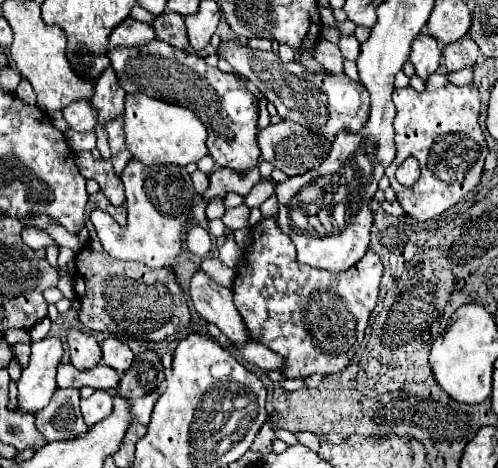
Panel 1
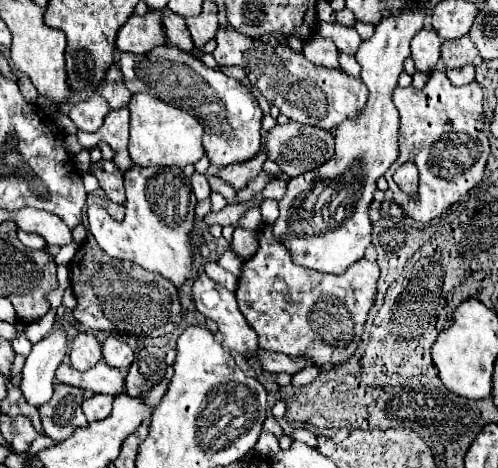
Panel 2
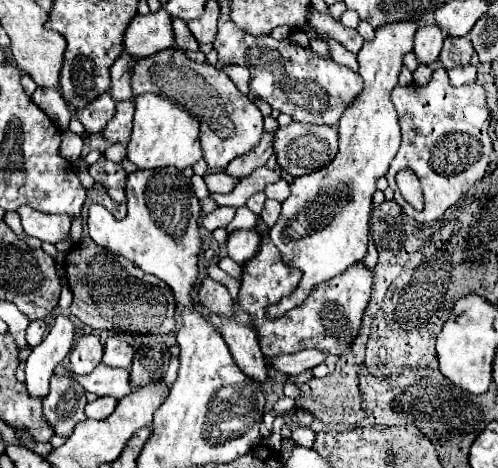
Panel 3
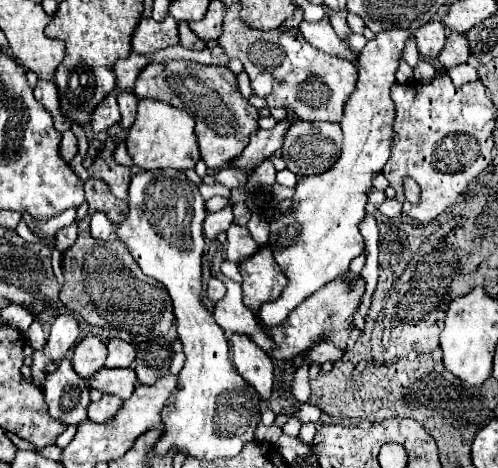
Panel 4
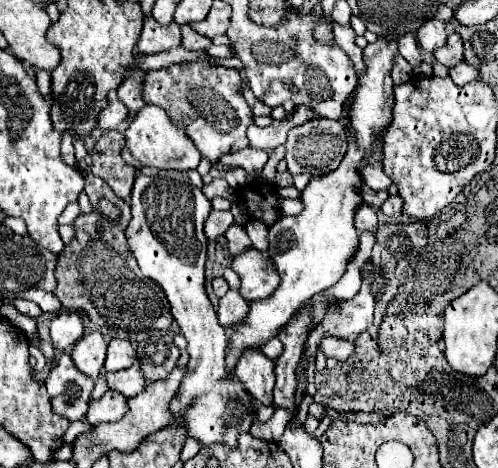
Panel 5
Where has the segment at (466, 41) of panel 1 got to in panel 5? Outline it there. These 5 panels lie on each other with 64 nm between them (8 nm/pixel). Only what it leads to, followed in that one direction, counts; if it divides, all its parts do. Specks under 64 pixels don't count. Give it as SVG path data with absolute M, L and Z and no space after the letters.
M452 32L452 34L448 36L448 42L444 44L444 48L436 50L434 56L436 56L436 60L438 60L440 64L444 64L446 68L458 66L460 62L464 62L464 44L462 44L462 38L460 38L456 32Z

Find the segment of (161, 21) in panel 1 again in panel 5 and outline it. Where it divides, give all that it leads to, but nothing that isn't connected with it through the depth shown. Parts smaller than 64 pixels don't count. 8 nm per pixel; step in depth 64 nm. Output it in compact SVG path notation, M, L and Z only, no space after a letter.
M184 24L184 26L180 26L180 28L182 28L182 46L184 46L186 50L206 50L206 48L212 44L212 40L200 36L200 34L194 32L188 24Z

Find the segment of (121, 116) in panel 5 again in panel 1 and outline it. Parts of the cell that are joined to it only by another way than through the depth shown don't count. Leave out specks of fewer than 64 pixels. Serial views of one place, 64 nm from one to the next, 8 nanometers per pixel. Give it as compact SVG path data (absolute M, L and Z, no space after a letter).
M78 102L78 104L70 104L68 108L62 110L64 120L68 122L68 126L76 132L88 132L94 130L96 126L96 112L90 106L90 102Z

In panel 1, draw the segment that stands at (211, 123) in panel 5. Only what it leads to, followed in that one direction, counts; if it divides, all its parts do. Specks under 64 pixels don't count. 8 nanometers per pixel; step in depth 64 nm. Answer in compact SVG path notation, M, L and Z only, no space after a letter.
M152 40L142 46L110 48L108 58L116 72L118 84L126 94L144 92L148 96L190 108L208 128L206 146L216 166L230 168L242 174L258 166L258 102L256 96L248 92L244 84L238 82L232 74L208 66L202 56L172 48L170 44L164 44L160 40Z

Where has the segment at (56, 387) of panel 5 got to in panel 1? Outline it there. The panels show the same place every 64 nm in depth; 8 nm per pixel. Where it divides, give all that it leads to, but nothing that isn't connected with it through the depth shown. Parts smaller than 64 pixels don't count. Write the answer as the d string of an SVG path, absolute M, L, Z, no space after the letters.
M58 388L50 404L36 414L36 430L46 442L74 440L82 432L88 432L88 426L80 416L80 392L76 388Z

